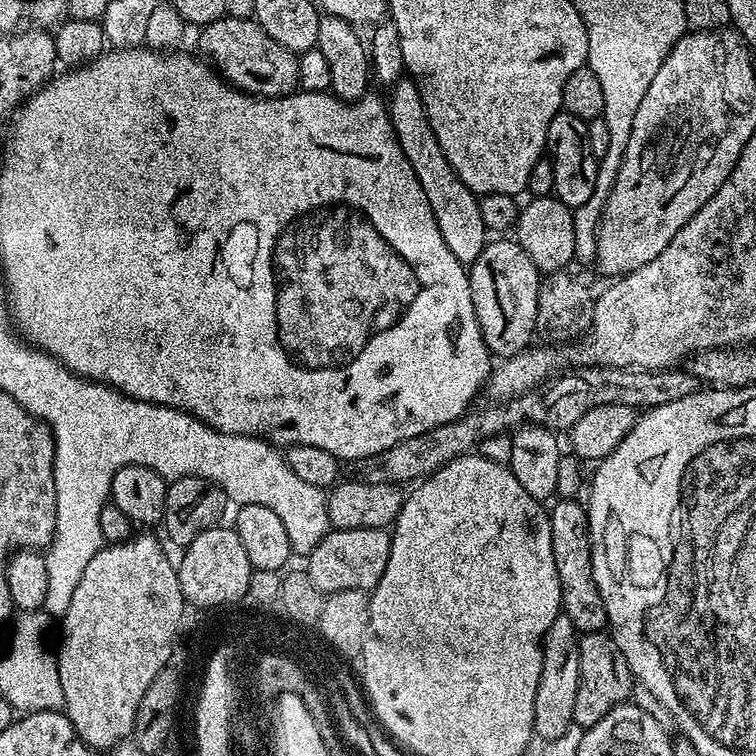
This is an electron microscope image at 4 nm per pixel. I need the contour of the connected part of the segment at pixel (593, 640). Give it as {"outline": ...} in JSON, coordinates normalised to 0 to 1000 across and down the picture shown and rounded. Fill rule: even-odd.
{"outline":[[[803,835],[775,836],[767,841],[765,854],[765,919],[759,923],[759,950],[757,956],[766,963],[778,964],[788,955],[795,955],[796,950],[812,939],[819,931],[827,930],[839,914],[839,901],[833,881],[828,881],[828,870],[823,870],[823,860],[810,848],[808,840]]]}

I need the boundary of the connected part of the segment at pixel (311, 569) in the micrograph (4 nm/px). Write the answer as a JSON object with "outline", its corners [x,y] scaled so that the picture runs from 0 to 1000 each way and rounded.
{"outline":[[[475,698],[474,701],[435,702],[421,722],[405,737],[405,755],[410,770],[430,786],[447,780],[479,780],[496,778],[511,754],[516,738],[519,710],[507,698]]]}

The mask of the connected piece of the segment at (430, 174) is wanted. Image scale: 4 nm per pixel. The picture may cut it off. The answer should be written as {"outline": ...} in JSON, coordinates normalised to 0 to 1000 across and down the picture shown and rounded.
{"outline":[[[530,103],[517,115],[516,122],[519,124],[511,130],[513,155],[532,204],[548,225],[558,246],[558,257],[563,257],[563,267],[569,267],[574,294],[579,294],[579,304],[585,304],[585,316],[590,319],[590,325],[595,325],[595,336],[601,336],[608,349],[622,352],[632,336],[638,336],[640,324],[648,316],[648,308],[638,294],[634,263],[616,246],[616,241],[606,235],[590,204],[585,204],[585,193],[579,193],[579,183],[574,183],[574,172],[566,160],[563,140],[549,106]]]}

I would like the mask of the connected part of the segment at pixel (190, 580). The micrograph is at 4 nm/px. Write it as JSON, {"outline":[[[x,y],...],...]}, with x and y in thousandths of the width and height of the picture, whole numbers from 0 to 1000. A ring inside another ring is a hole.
{"outline":[[[287,696],[278,701],[267,701],[249,725],[242,726],[239,741],[235,741],[238,774],[245,795],[250,800],[261,799],[267,807],[286,807],[295,802],[306,802],[321,795],[329,787],[329,775],[335,759],[331,738],[325,738],[325,722],[320,722],[320,712],[315,712],[311,697]]]}

